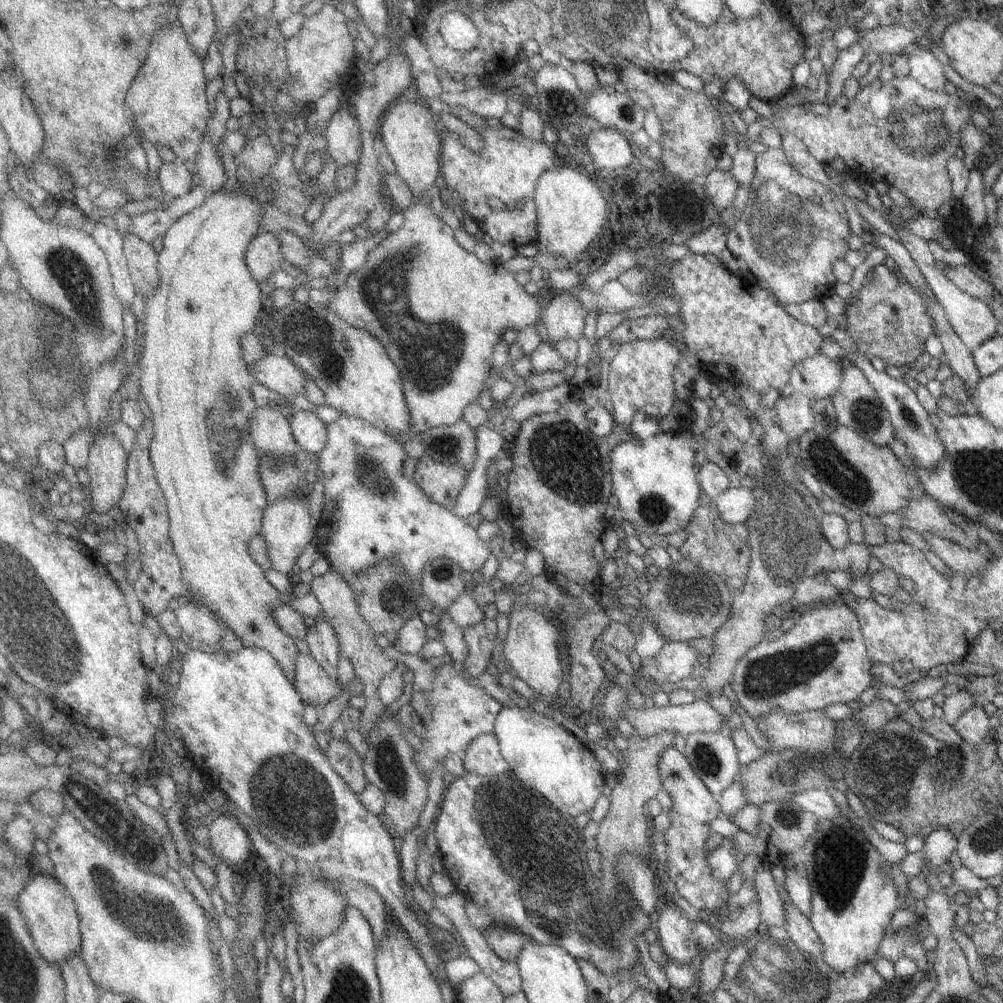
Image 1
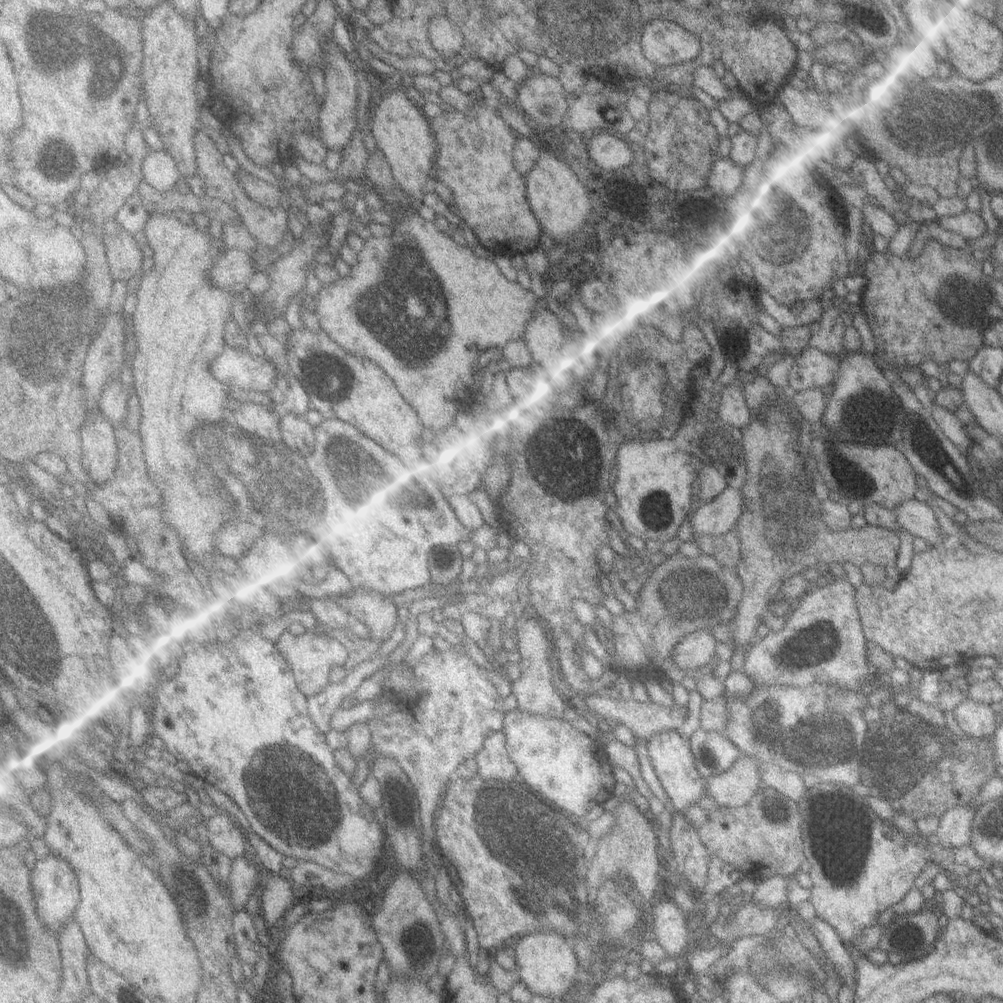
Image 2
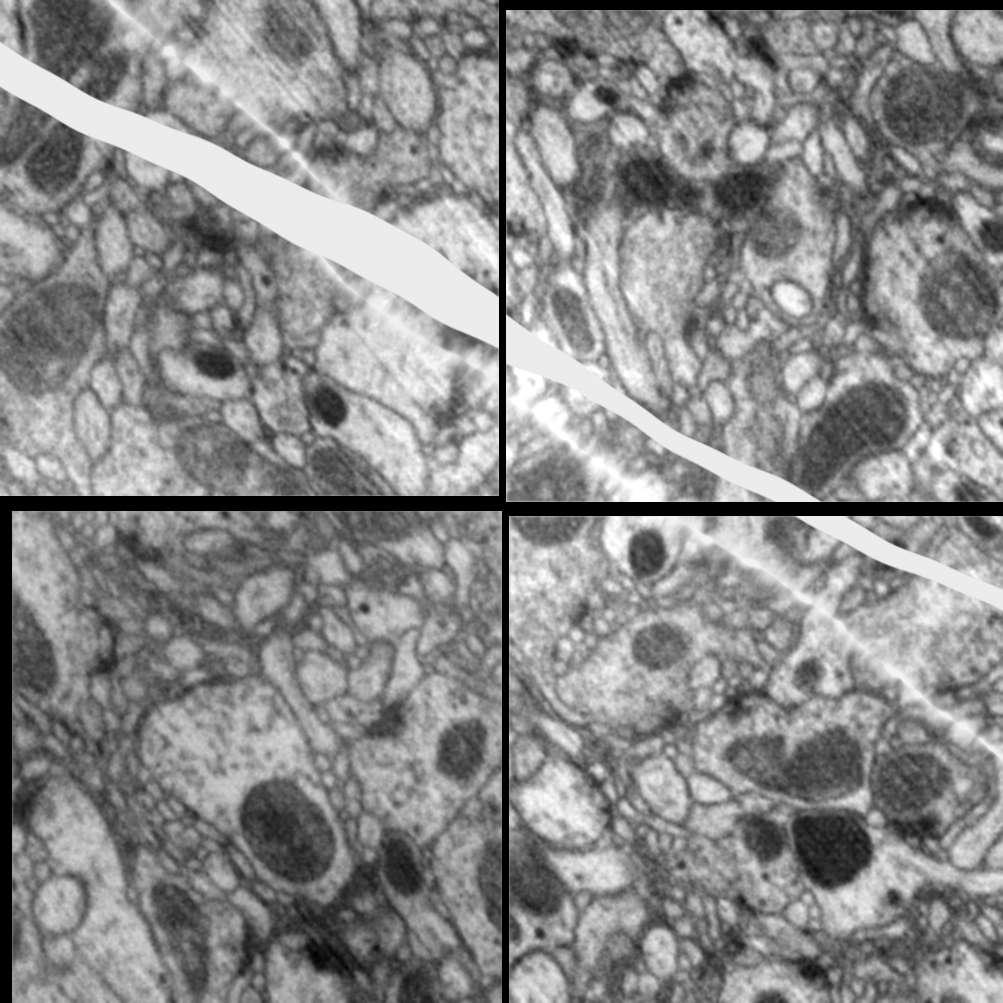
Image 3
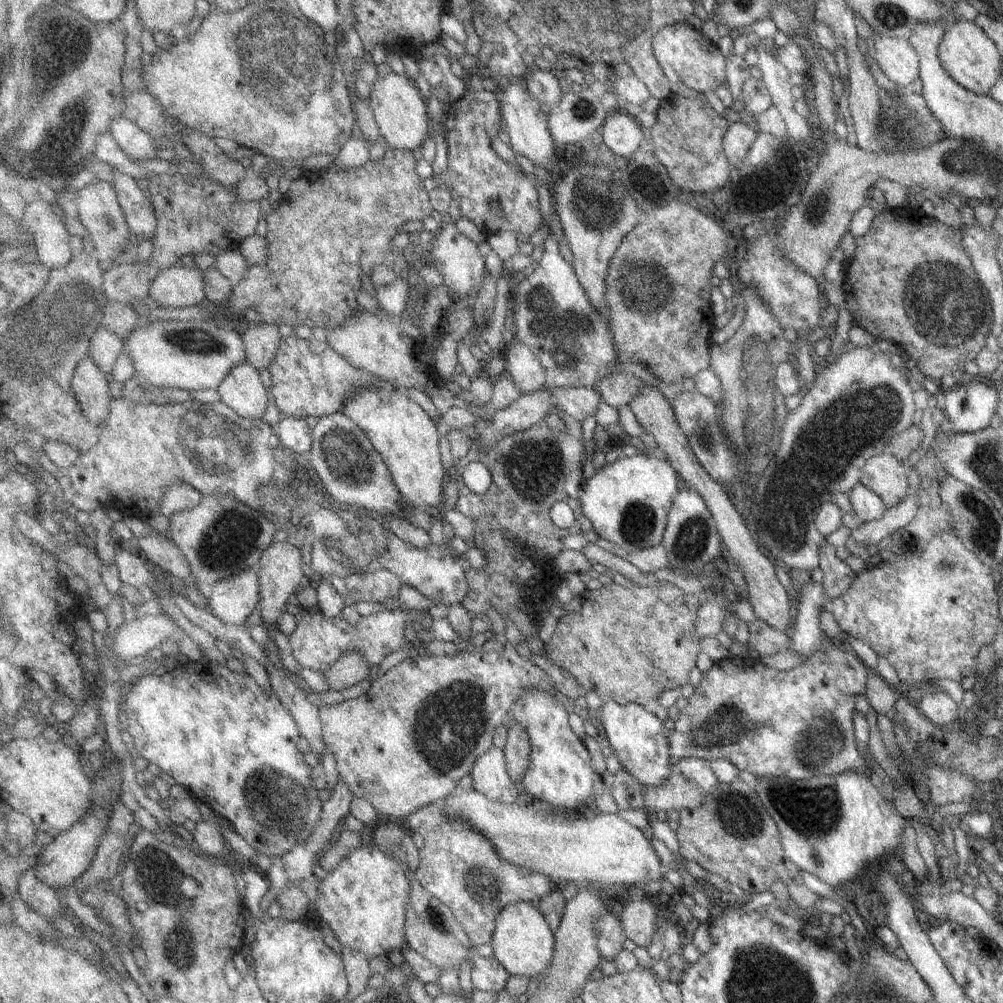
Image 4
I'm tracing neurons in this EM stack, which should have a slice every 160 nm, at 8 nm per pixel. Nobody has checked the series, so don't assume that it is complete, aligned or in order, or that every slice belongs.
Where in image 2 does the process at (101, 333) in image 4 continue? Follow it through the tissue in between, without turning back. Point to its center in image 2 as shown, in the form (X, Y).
(114, 403)

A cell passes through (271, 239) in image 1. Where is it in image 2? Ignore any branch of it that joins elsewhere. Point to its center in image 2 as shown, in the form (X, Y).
(233, 270)

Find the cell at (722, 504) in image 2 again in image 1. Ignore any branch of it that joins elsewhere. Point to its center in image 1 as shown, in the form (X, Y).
(738, 505)

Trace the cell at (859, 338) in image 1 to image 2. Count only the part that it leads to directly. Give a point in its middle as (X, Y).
(932, 307)

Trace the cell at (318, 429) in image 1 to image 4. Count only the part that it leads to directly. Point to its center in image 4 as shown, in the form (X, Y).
(295, 433)

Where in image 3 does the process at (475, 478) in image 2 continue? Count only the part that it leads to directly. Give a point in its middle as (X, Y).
(480, 453)

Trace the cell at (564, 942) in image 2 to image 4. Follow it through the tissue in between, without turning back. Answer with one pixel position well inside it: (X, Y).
(524, 943)

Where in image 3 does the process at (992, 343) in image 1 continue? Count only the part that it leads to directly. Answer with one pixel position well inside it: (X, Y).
(982, 387)

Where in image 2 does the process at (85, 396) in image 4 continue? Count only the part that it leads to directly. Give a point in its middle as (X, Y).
(100, 449)

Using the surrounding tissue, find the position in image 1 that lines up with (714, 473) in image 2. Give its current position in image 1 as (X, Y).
(708, 478)

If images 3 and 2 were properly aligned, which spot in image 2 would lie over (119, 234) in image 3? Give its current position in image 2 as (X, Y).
(119, 227)

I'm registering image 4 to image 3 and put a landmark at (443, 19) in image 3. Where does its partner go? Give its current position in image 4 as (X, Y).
(440, 51)

